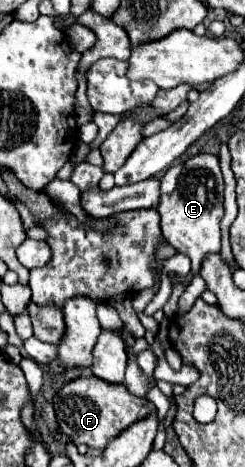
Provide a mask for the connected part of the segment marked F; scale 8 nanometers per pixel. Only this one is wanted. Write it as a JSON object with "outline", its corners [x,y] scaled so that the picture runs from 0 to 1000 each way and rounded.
{"outline":[[[335,803],[253,824],[229,837],[212,867],[229,880],[229,901],[245,910],[245,923],[278,931],[310,953],[351,949],[359,957],[392,961],[433,961],[433,953],[465,936],[482,936],[490,923],[506,923],[531,906],[571,901],[629,876],[588,854],[531,846],[506,824],[433,820],[384,803]]]}

